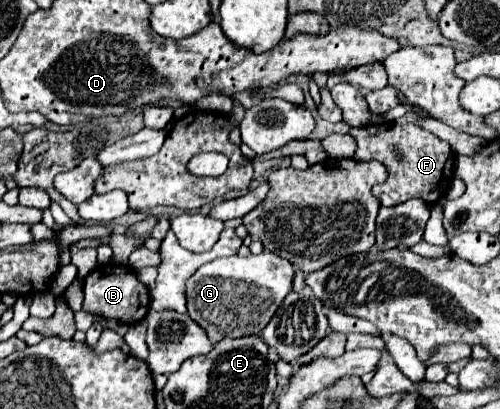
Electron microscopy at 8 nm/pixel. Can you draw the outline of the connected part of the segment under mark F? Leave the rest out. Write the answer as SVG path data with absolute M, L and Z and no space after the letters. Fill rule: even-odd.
M393 122L393 124L369 124L361 128L351 128L349 134L357 142L355 160L377 160L381 162L389 176L383 184L373 186L373 196L379 198L381 206L397 206L409 198L421 198L429 204L435 204L441 196L447 194L447 188L453 178L453 164L455 156L451 152L451 146L443 140L439 140L429 130L409 124L409 122ZM393 148L399 148L403 158L397 160Z

